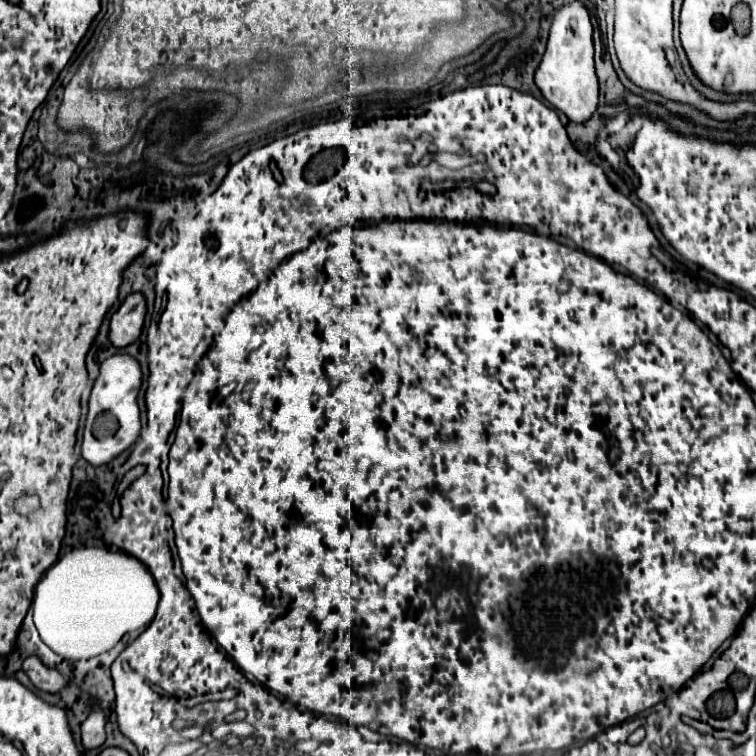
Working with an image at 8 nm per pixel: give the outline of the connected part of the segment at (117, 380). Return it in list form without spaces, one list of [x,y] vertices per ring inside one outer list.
[[[116,354],[102,362],[100,376],[90,394],[88,418],[82,440],[82,458],[92,466],[102,466],[114,460],[118,454],[128,450],[140,436],[140,408],[138,392],[142,386],[140,362],[130,354]]]

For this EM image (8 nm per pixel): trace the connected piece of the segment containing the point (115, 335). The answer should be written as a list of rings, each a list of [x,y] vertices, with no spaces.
[[[140,292],[130,294],[118,312],[114,312],[110,320],[110,342],[118,348],[132,344],[142,328],[144,328],[144,318],[146,318],[146,298]]]

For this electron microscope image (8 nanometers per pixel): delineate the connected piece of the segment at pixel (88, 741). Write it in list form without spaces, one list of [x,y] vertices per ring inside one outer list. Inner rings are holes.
[[[94,708],[90,710],[88,718],[81,724],[81,741],[84,744],[84,748],[92,750],[92,748],[98,748],[104,744],[106,740],[106,716],[100,708]]]

